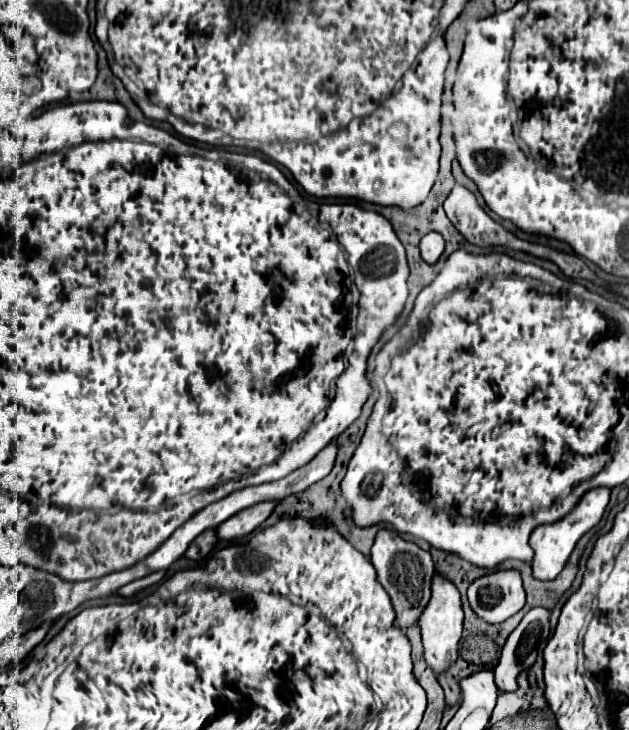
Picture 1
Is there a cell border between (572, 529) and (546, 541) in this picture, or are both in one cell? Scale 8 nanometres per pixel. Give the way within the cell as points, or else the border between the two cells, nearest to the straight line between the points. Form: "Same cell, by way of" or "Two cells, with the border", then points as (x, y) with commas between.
Same cell, by way of (573, 531), (557, 533)

